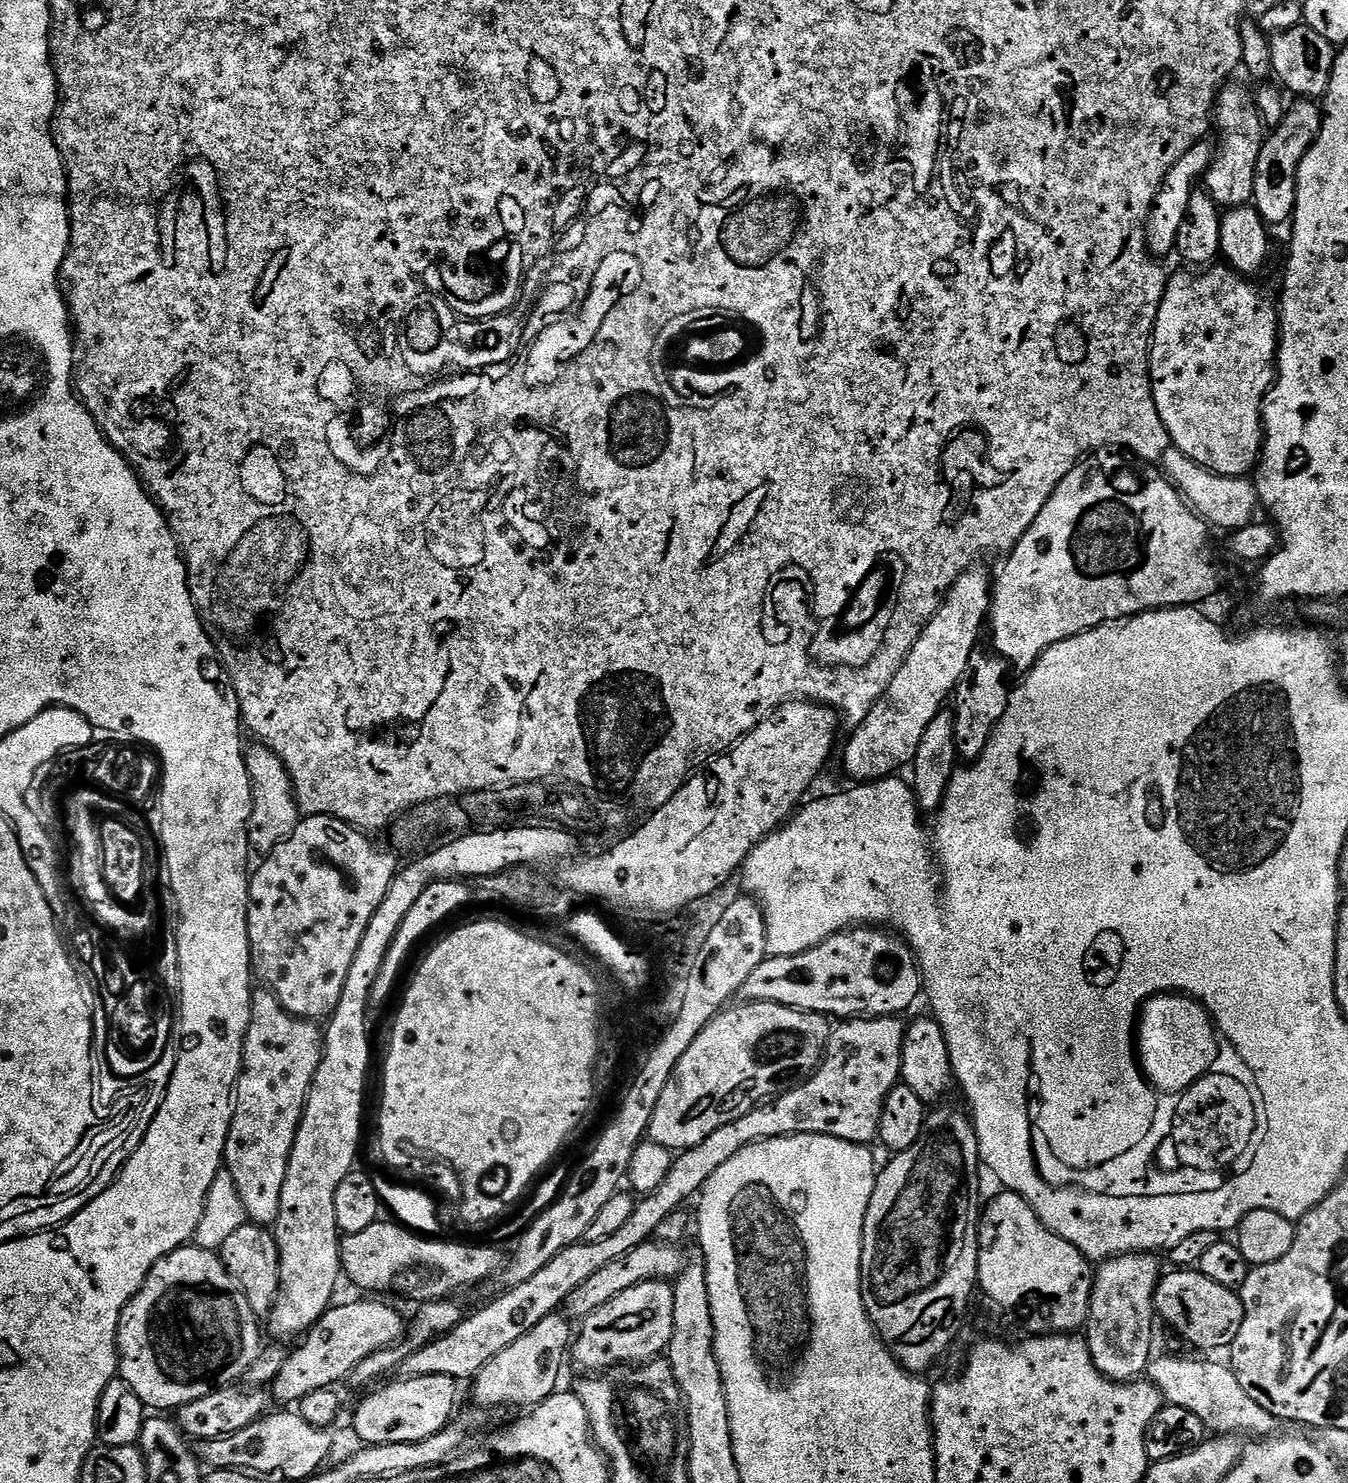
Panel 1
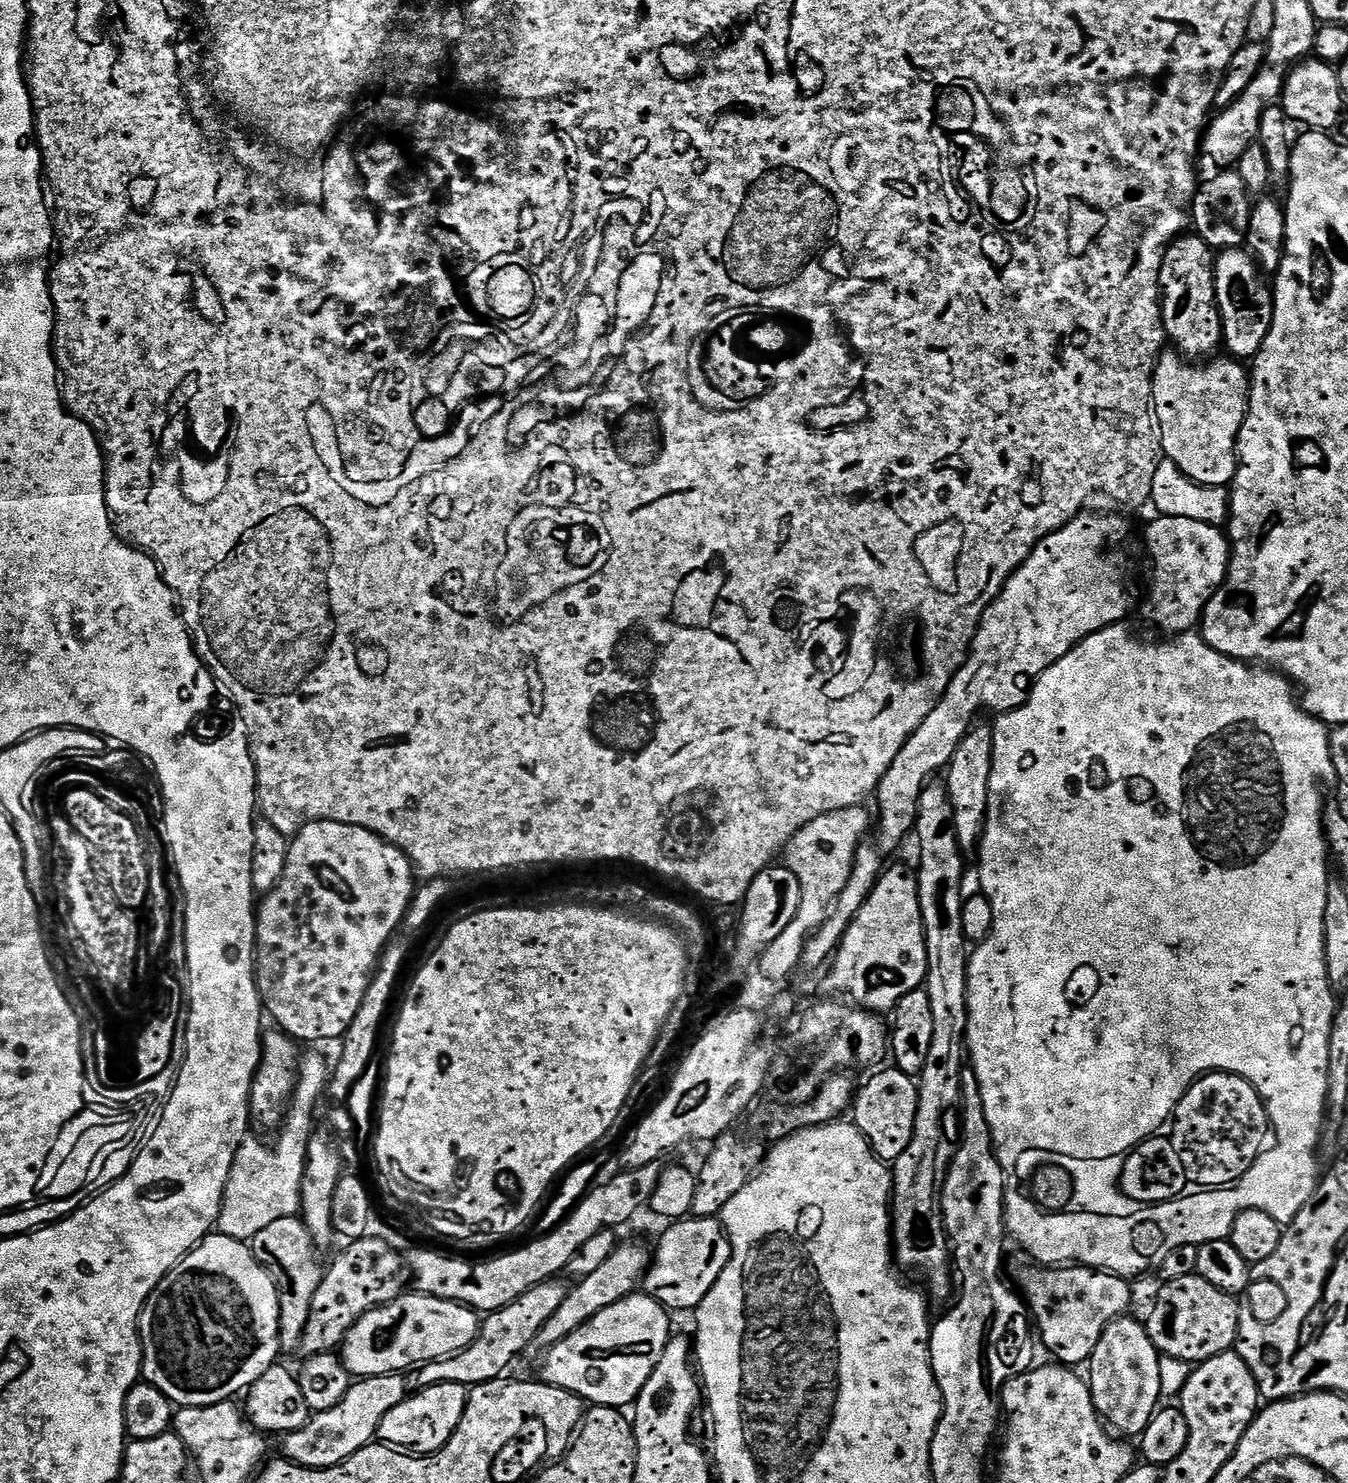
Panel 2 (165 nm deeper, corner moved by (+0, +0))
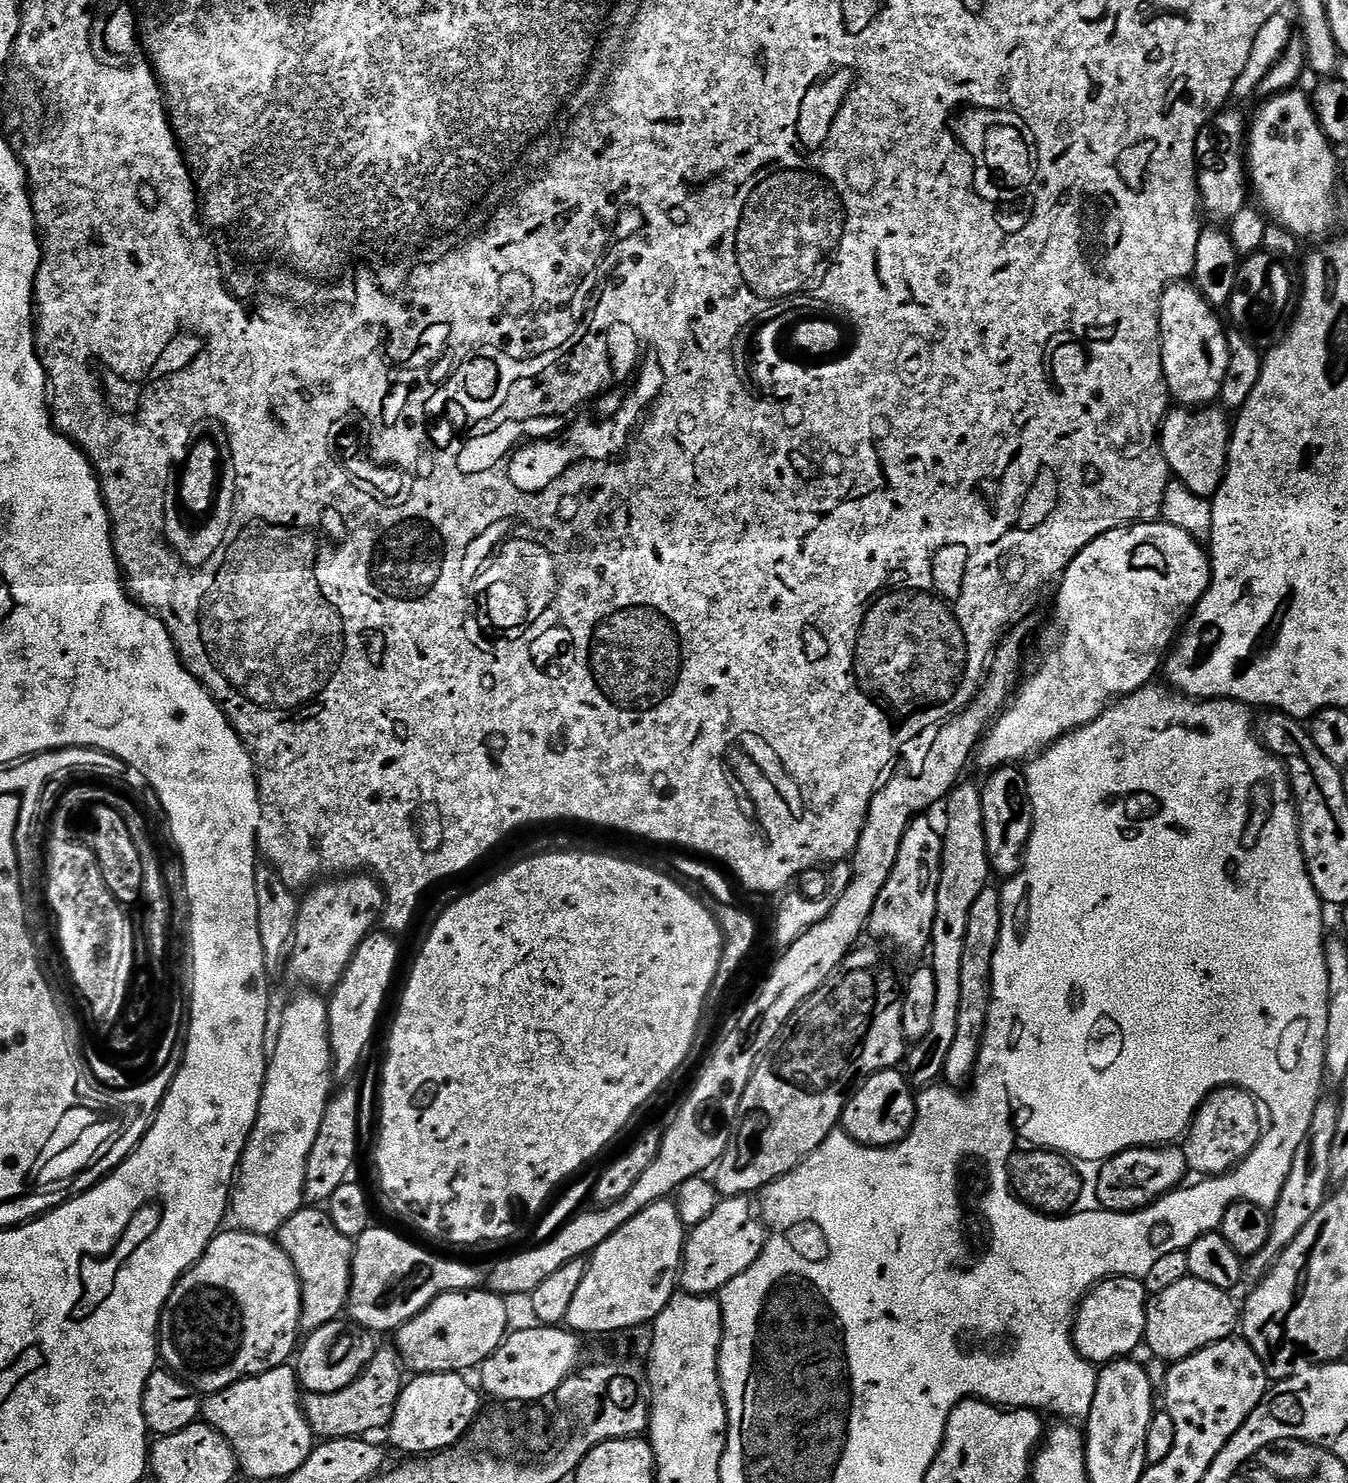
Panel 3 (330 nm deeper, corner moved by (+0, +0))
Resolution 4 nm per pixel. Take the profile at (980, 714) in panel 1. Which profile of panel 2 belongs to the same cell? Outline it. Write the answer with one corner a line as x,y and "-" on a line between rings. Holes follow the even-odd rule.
991,723
973,724
960,745
954,750
954,758
946,769
948,797
954,806
952,828
958,834
958,842
965,853
977,851
980,836
984,832
984,822
988,818
988,791
990,790
990,766
992,765

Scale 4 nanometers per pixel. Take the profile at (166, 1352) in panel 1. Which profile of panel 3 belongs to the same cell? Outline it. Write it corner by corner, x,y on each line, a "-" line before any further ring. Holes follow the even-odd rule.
221,1230
217,1232
215,1238
208,1244
208,1249
202,1254
202,1258
184,1274
184,1277
176,1284
168,1305
164,1308
164,1313
160,1316
160,1351
159,1359
163,1367
171,1372
174,1376
179,1376
181,1380
186,1381
193,1390
200,1394
211,1394
221,1392
228,1388
234,1382
245,1380
248,1376
257,1376
263,1372
268,1372
271,1368
278,1368
287,1365
293,1359
294,1353
298,1348
298,1339
300,1331
300,1313
304,1299
300,1293
300,1279
290,1262
288,1255
280,1249
279,1243
275,1239
267,1236
259,1236
256,1232
246,1232
235,1230
236,1232
227,1232

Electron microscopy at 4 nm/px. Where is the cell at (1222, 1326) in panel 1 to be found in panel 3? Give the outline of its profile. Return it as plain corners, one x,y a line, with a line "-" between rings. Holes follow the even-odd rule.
1192,1276
1186,1277
1182,1282
1162,1290
1162,1294
1152,1296
1148,1302
1146,1314
1146,1330
1144,1331
1144,1344
1149,1348
1151,1355
1167,1362
1175,1362
1210,1346
1214,1342
1222,1342
1233,1335
1238,1328
1238,1304
1232,1301
1231,1291
1210,1286
1210,1282
1195,1280

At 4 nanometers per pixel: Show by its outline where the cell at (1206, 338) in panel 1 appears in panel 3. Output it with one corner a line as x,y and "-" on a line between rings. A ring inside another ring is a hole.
1176,406
1165,415
1160,429
1160,448
1171,475
1199,496
1215,496
1228,468
1230,420
1223,414
1216,406
1200,406
1195,410
1188,406

